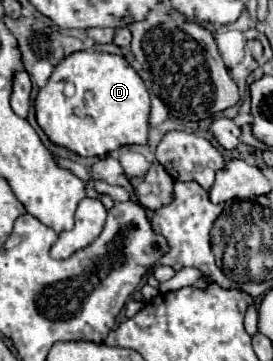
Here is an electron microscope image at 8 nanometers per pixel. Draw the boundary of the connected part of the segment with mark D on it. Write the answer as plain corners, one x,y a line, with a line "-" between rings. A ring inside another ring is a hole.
74,52
66,56
52,72
48,84
40,88
36,96
36,120
48,138
80,156
106,156
120,146
146,144
148,140
148,116
150,116
150,94
144,88
142,78
134,72
128,60
120,54
104,52
-
68,84
74,88
74,94
66,94

